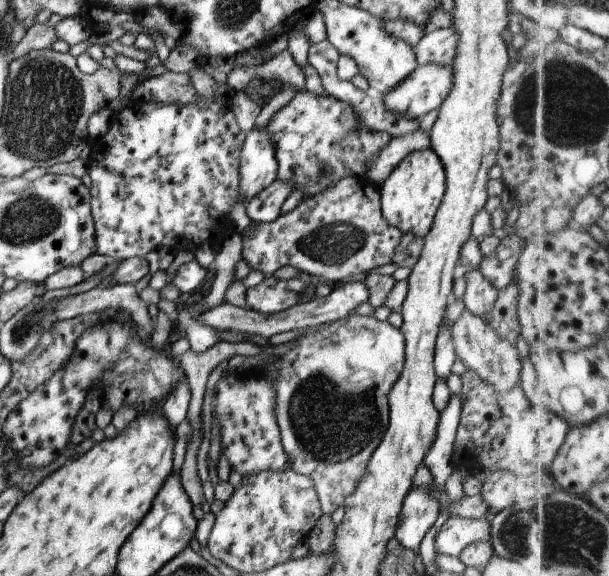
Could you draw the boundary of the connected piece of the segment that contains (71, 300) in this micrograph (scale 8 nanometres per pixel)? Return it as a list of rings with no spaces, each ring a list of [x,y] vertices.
[[[119,284],[112,287],[94,287],[75,295],[53,299],[55,321],[69,320],[75,316],[100,313],[105,308],[117,308],[127,312],[130,320],[139,330],[139,338],[150,338],[154,321],[147,314],[146,304],[137,296],[133,284]]]

